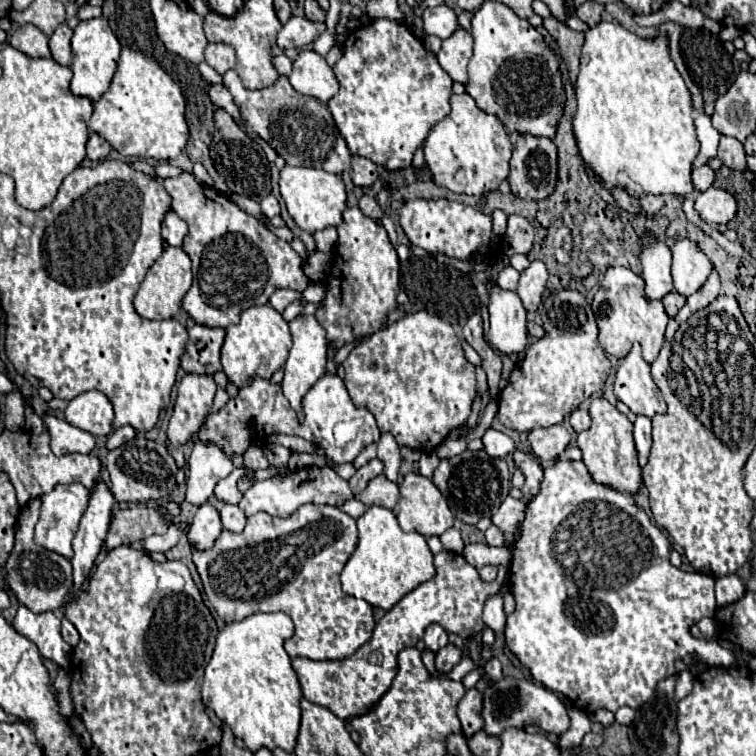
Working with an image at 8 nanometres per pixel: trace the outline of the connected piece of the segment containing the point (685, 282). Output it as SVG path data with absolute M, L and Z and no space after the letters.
M682 239L672 247L672 277L674 289L682 297L694 295L708 279L712 265L708 257L690 239Z

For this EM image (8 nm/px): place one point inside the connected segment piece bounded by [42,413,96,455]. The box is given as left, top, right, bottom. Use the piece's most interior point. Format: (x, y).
(65, 438)

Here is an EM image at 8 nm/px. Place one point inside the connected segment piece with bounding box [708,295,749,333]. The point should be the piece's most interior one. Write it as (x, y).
(727, 305)

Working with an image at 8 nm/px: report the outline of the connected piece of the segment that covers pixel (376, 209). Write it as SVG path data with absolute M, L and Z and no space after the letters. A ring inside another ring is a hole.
M362 195L362 199L358 201L358 207L360 207L360 211L366 215L366 217L370 217L370 219L374 219L374 221L380 221L382 219L382 209L380 209L380 205L376 203L376 199L374 197L368 197L368 195Z

